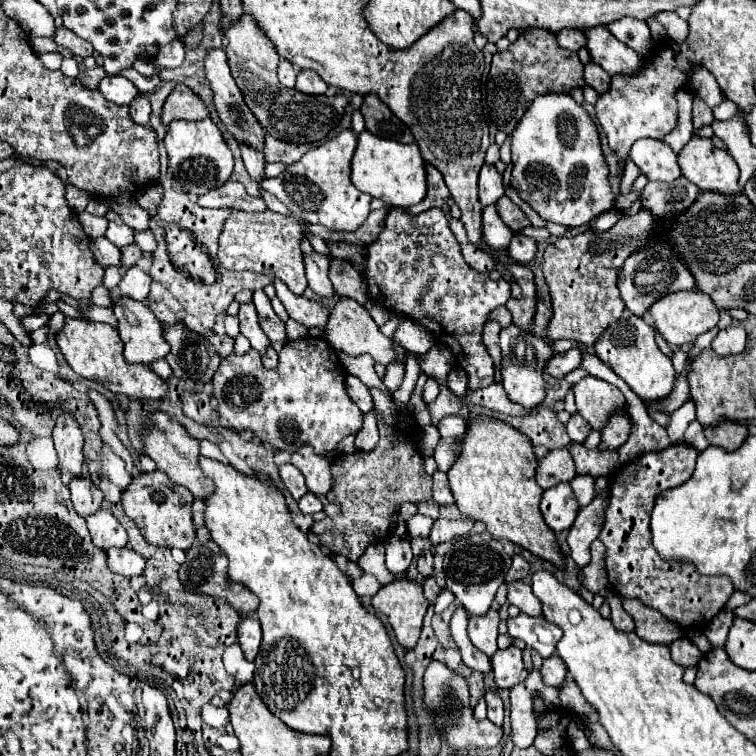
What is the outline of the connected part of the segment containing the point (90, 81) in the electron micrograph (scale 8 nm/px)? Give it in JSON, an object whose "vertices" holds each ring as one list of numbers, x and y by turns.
{"vertices":[[94,66,94,68,86,68,78,74,78,80,86,86,86,88,98,88,100,80,106,76,102,66]]}

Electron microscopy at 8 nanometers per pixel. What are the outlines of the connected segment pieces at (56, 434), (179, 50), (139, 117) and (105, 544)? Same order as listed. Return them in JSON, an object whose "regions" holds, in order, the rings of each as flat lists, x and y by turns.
{"regions":[[[60,416,56,420,52,438,54,438,58,458,60,458,58,468,68,470,70,476,80,476,82,464,84,464,84,456,82,456,84,438,78,424,72,420,72,416]],[[174,40,172,44,160,48,156,60,152,60,158,74,170,68,178,68,182,62,184,62,184,44,180,40]],[[136,96,130,104,130,116,136,124,140,126,148,126,148,118,150,118,150,102,146,96]],[[102,508,96,514,88,516,86,522,88,522,92,544,96,548,106,552,108,548,126,548,128,546,128,534,110,510]]]}

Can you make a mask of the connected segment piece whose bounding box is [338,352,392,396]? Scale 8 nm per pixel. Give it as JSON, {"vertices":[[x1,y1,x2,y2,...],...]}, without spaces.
{"vertices":[[338,352,340,360,344,362,346,370,354,376,358,376,370,390,380,390,388,396,392,396,392,392,384,386,384,382,378,378,378,374,374,372,374,360,368,356,368,354,362,354,362,356,348,356,346,352]]}

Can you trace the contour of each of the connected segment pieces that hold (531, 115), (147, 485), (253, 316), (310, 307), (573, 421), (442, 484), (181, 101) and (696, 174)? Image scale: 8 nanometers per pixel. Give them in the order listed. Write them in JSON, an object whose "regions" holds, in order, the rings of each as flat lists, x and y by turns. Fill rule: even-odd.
{"regions":[[[570,94,538,96,512,136,512,178,520,198,546,222,582,226,614,206,608,184,608,164,600,150,600,138,590,114],[576,166,576,180,572,170]],[[142,472,132,478,130,486,122,494,122,508,130,520,136,522,142,536,160,548,182,548,188,550,196,540,196,530,192,524,192,494,186,488,176,488,170,478,160,472]],[[246,302,246,304,240,304,240,312,238,312,238,318,240,318,240,332,250,340,252,348,258,350,260,354,268,350,270,346,270,340,268,336,264,334,260,322,258,322,258,312,256,312,256,306,252,302]],[[274,280,274,288,292,320,304,324,306,328,326,328,328,316,330,316,330,310,326,306,322,306,320,302,306,300,302,296,292,294,288,290,288,286,280,280]],[[576,412,576,414,572,414,572,418,566,424,566,432,572,442,584,442,590,432,590,424]],[[434,472,432,474,434,478,434,502,438,502,440,506,446,506,446,504,452,504,454,498,452,498,452,492,450,492,450,486,448,486,448,478,444,472]],[[178,84,166,98,162,108,162,124,168,126,172,120,202,120,208,118,208,108,204,102,184,84]],[[692,136,678,154,682,174,700,190,716,190,724,194,740,192,738,166,726,150,714,148,712,140]]]}

